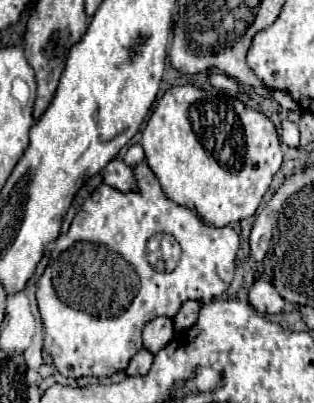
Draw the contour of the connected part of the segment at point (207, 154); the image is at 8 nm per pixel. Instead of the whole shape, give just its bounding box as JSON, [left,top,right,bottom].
[140,86,282,226]

